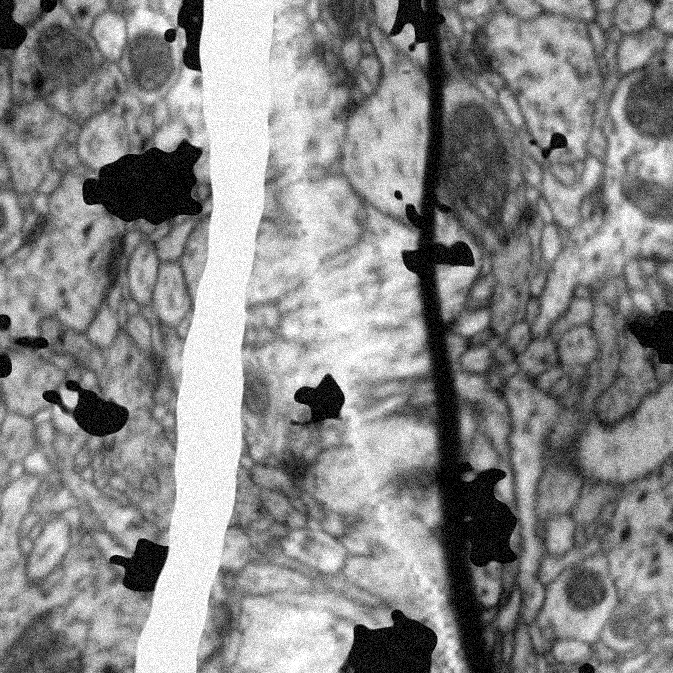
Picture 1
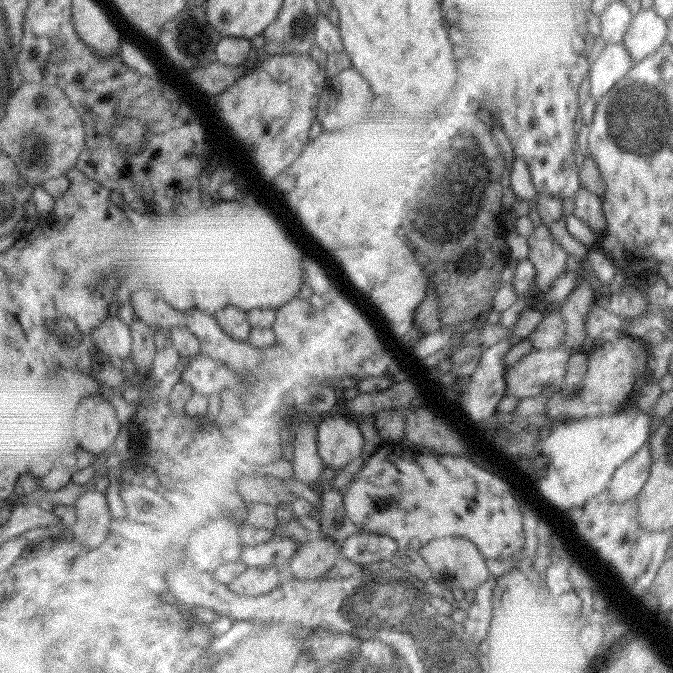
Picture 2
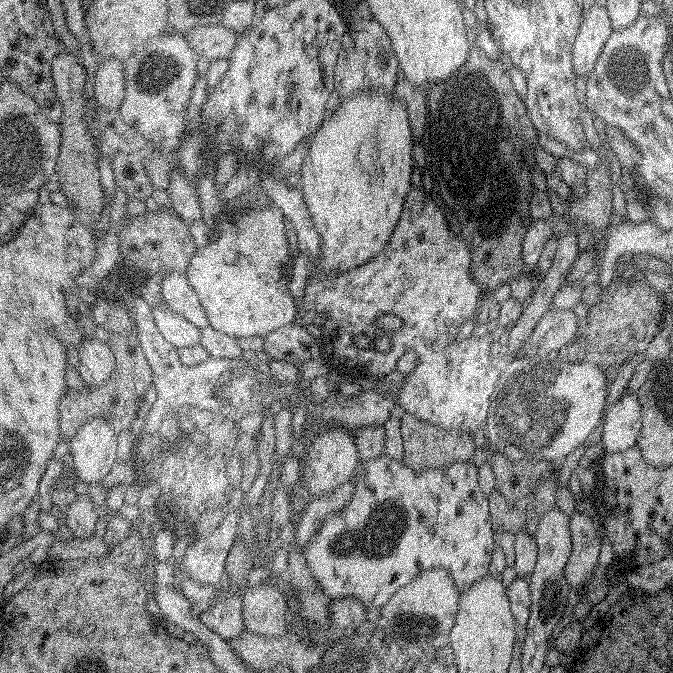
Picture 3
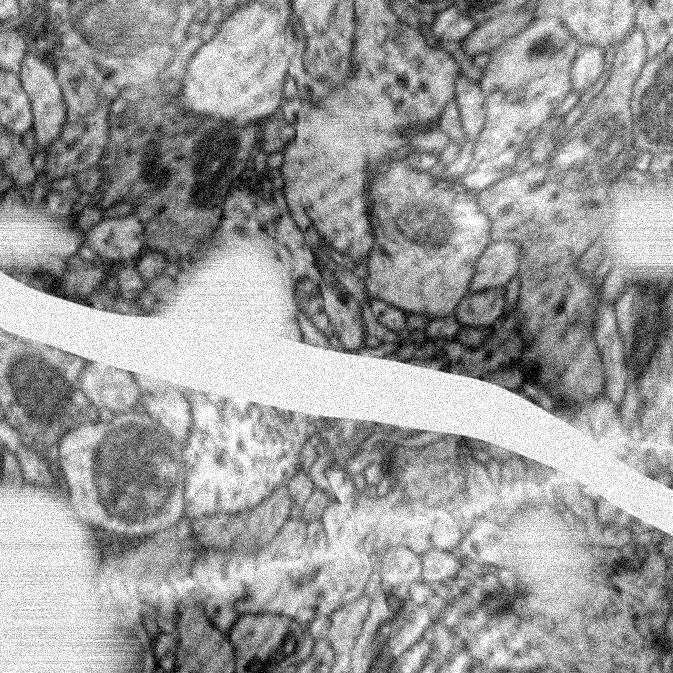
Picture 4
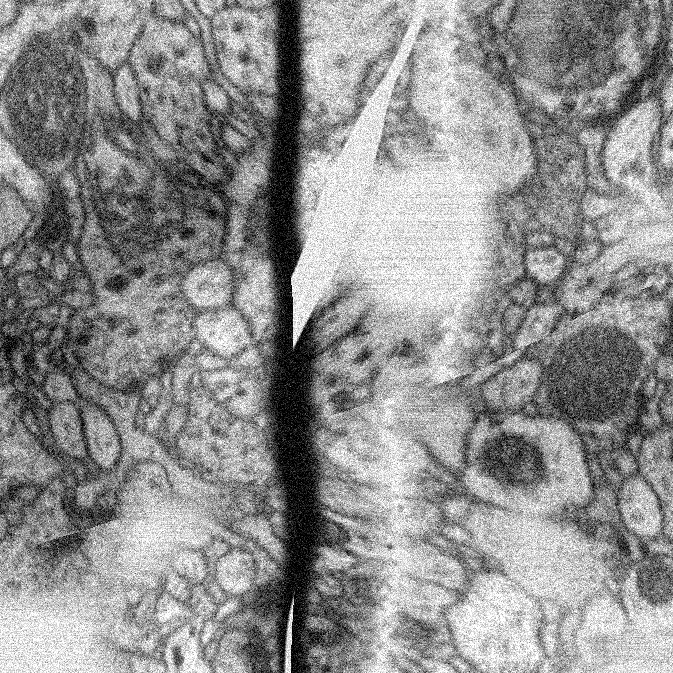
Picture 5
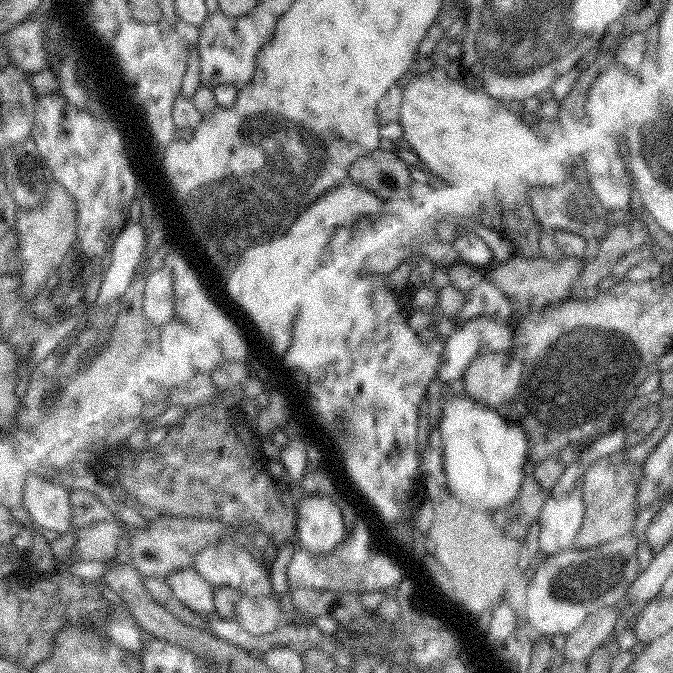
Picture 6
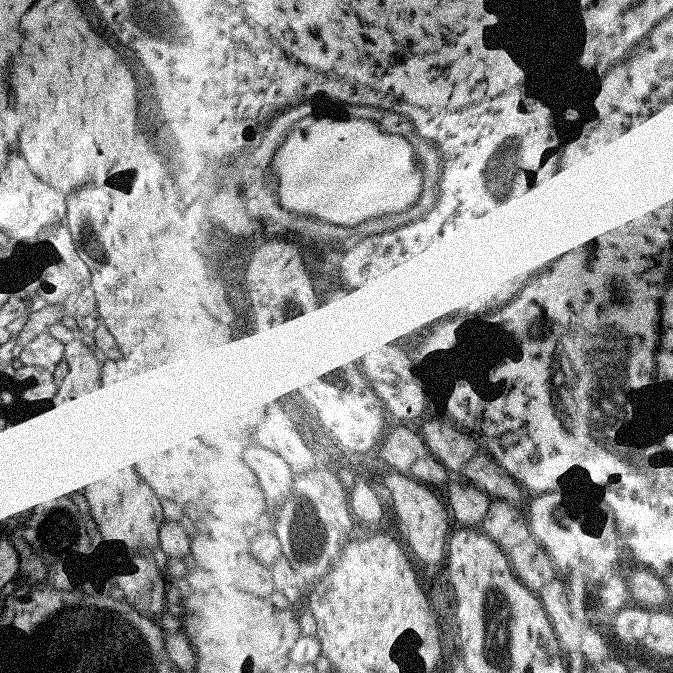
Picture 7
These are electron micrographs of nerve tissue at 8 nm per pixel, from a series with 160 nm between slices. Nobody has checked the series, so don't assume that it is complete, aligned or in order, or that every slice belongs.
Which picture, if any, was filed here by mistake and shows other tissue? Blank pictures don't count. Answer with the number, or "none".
7

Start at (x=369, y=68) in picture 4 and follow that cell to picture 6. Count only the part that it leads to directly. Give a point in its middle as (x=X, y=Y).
(x=227, y=52)

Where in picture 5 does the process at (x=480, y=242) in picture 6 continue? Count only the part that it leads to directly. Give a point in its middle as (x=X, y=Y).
(x=545, y=266)

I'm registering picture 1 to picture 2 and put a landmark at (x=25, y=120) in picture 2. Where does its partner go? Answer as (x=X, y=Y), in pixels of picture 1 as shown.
(x=15, y=125)

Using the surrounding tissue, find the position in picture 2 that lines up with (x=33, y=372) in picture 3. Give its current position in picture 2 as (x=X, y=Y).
(x=35, y=360)

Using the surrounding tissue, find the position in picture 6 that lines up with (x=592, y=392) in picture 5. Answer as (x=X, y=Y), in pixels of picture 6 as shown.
(x=574, y=397)

